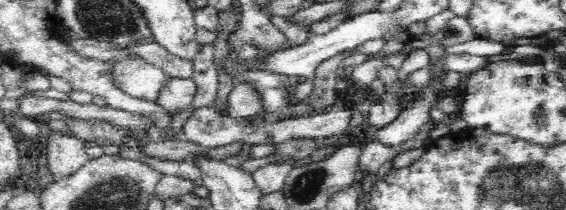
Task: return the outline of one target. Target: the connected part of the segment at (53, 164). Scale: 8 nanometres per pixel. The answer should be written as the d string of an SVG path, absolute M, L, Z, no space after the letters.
M51 131L48 143L48 169L54 176L69 176L77 172L90 157L86 154L86 142L67 134L67 132Z

